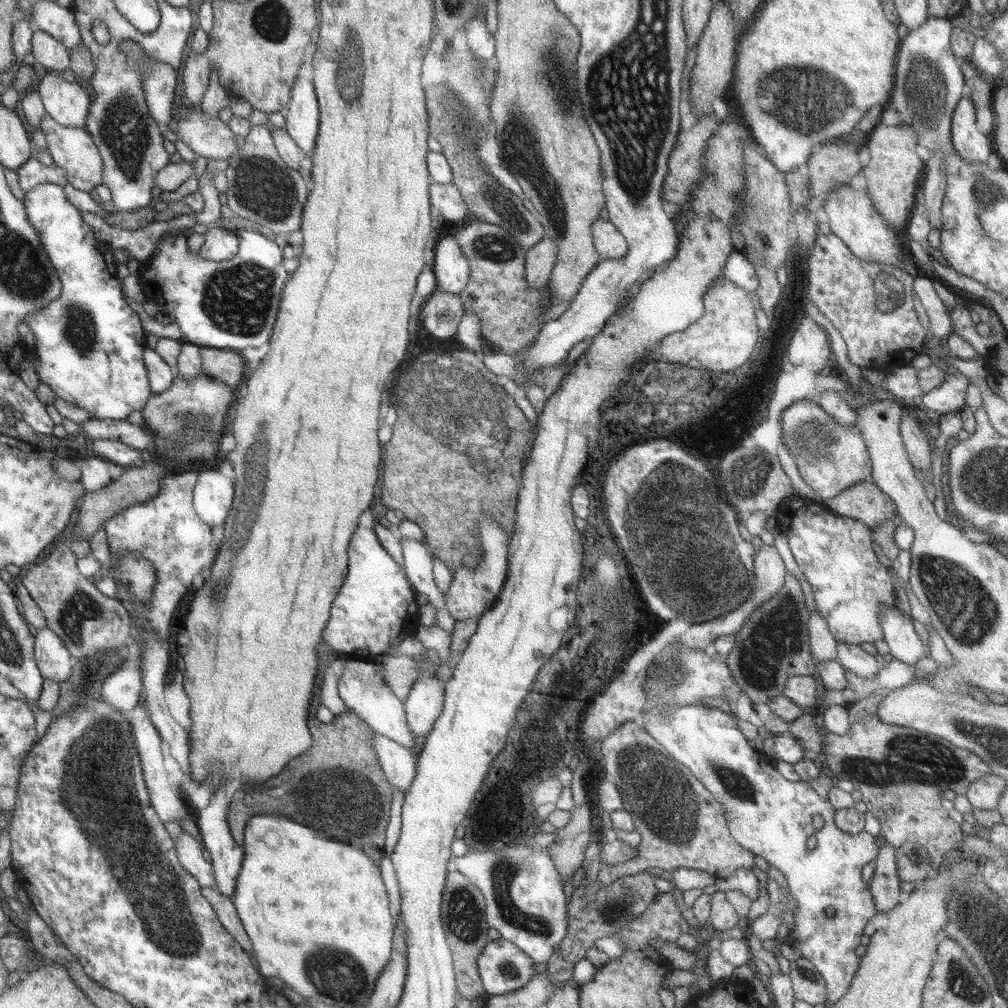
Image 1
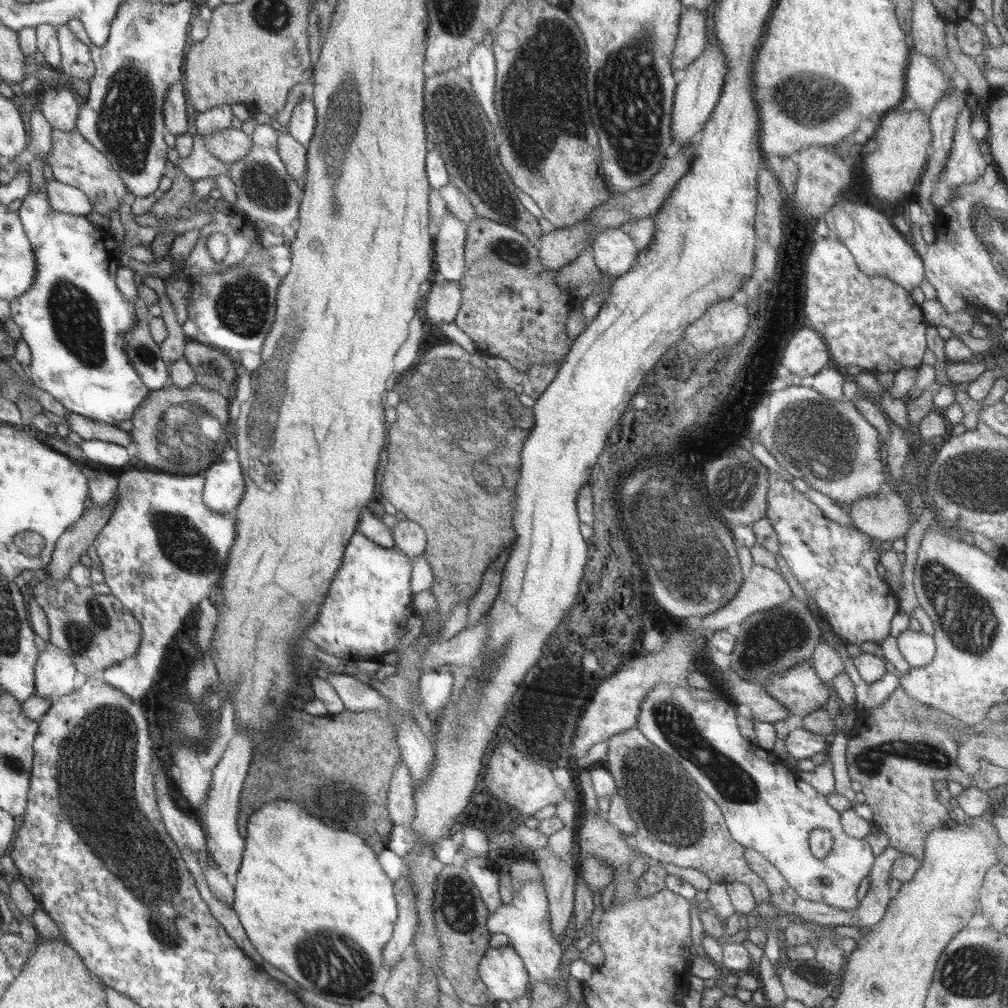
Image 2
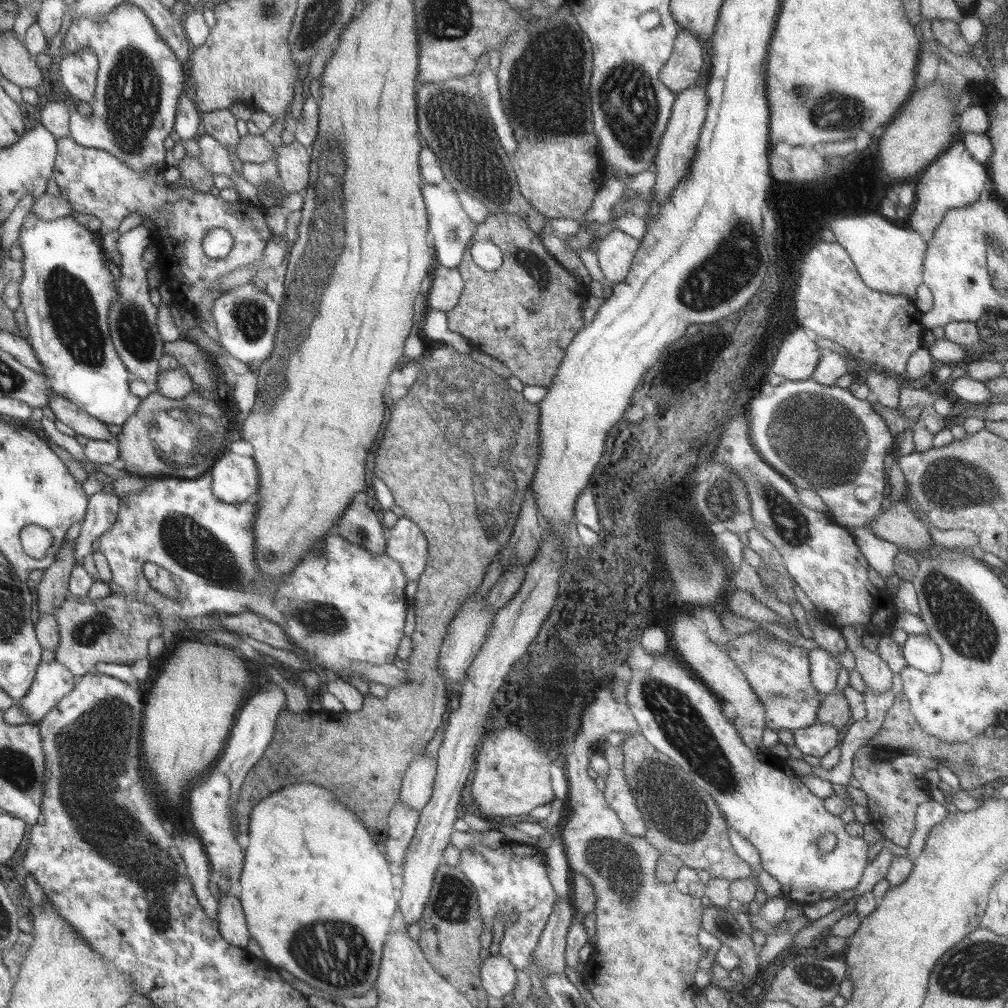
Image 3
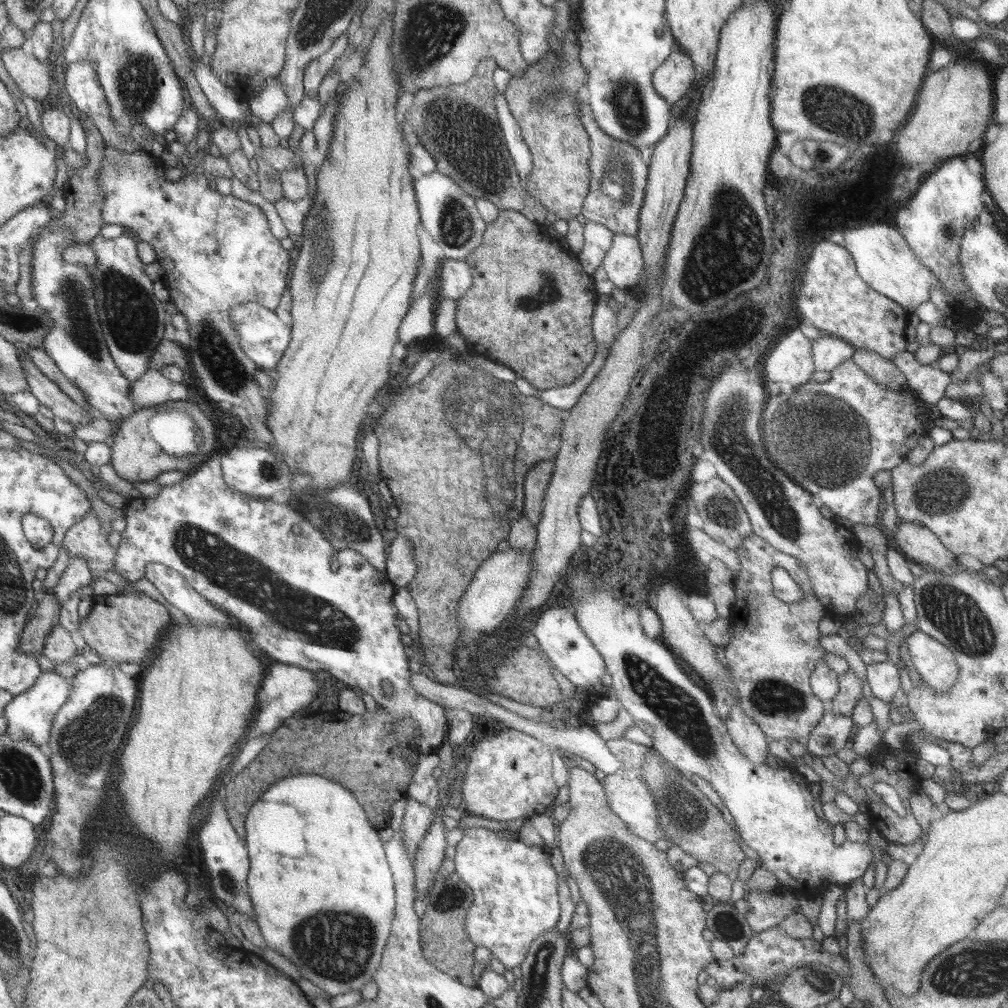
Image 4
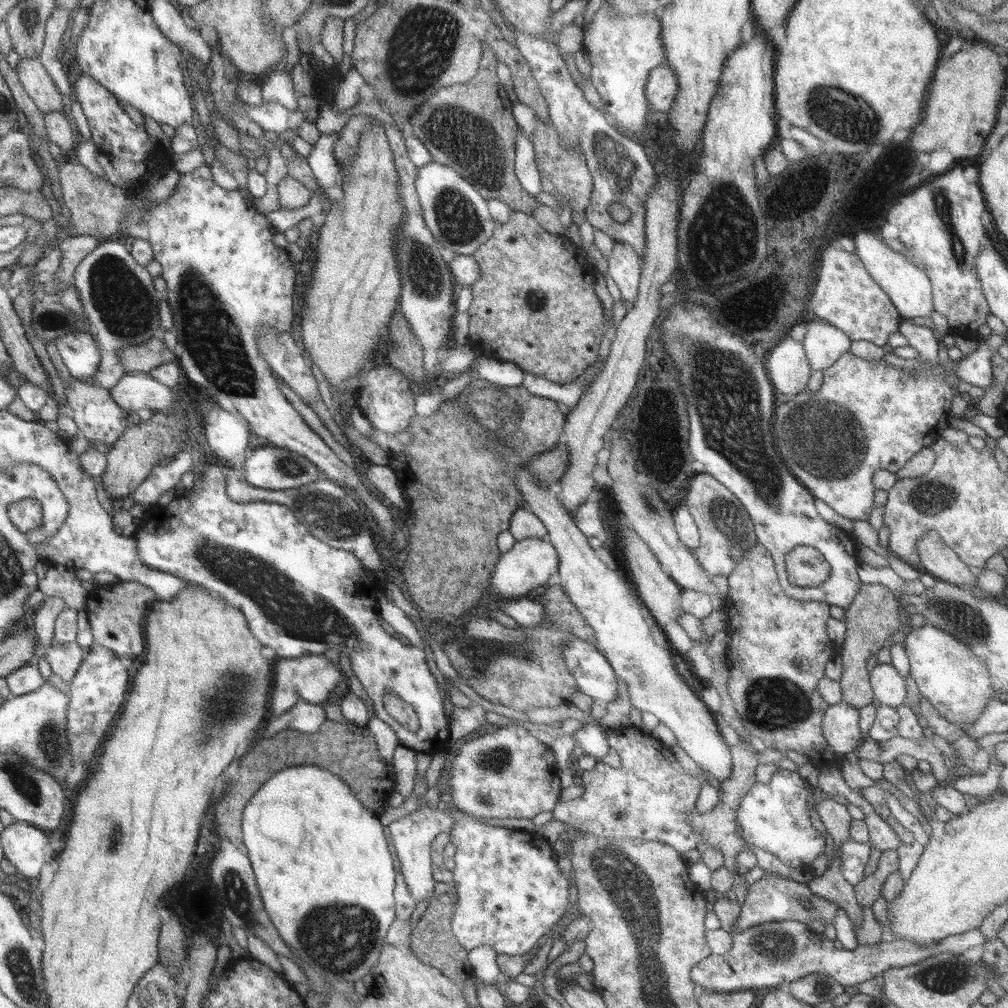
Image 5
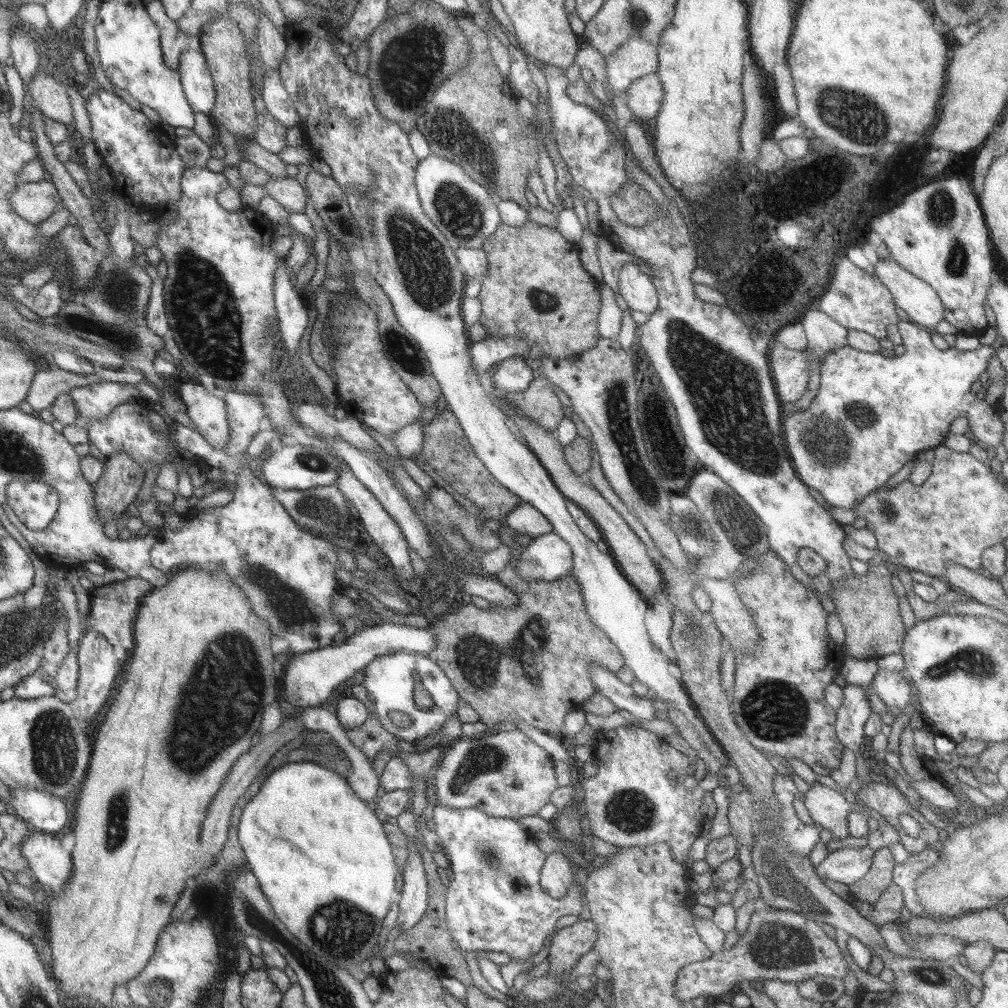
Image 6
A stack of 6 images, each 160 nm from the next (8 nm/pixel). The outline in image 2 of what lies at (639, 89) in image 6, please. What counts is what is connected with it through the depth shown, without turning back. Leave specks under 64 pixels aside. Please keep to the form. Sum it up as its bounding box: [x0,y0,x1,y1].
[672,7,706,70]

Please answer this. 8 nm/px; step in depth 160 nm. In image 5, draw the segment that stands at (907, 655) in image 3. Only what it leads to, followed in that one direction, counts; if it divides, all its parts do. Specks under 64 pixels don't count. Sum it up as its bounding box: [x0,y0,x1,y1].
[902,622,995,731]

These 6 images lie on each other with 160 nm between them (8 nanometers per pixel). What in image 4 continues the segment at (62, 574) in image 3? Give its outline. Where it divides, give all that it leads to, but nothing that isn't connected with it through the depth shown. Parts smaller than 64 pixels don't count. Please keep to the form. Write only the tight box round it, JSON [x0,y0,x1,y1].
[20,589,61,656]

